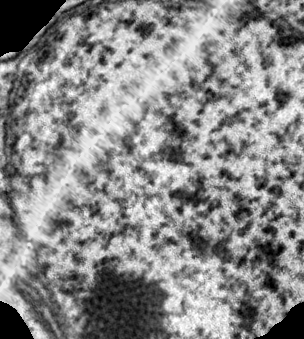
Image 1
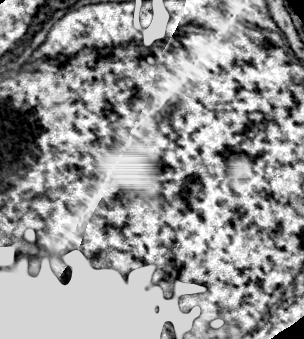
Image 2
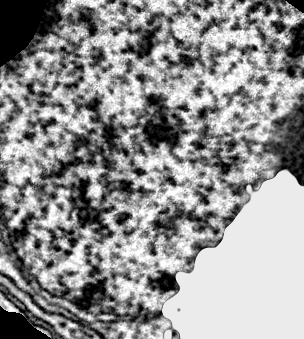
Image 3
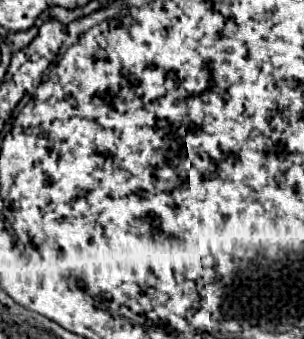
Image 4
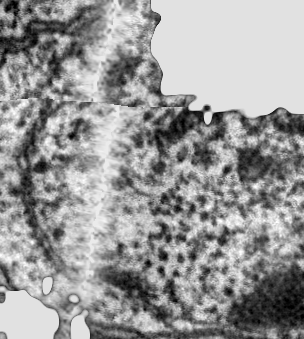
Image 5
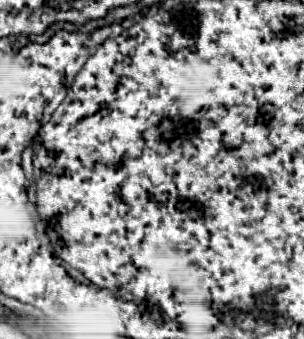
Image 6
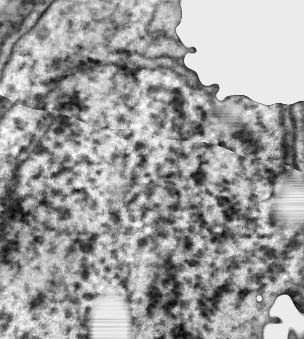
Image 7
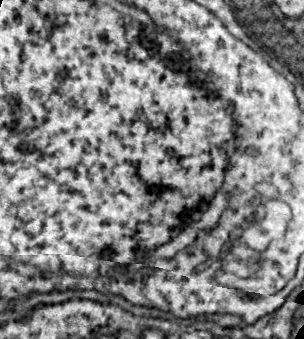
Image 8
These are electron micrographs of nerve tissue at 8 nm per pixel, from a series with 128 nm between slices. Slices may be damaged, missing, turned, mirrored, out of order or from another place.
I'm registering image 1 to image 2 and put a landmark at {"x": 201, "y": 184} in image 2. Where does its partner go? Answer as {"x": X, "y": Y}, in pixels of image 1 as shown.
{"x": 183, "y": 123}

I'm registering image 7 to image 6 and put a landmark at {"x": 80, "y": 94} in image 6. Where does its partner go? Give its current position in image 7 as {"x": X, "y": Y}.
{"x": 228, "y": 110}

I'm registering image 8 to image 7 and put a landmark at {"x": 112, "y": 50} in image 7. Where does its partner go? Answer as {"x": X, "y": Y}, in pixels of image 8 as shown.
{"x": 262, "y": 164}

